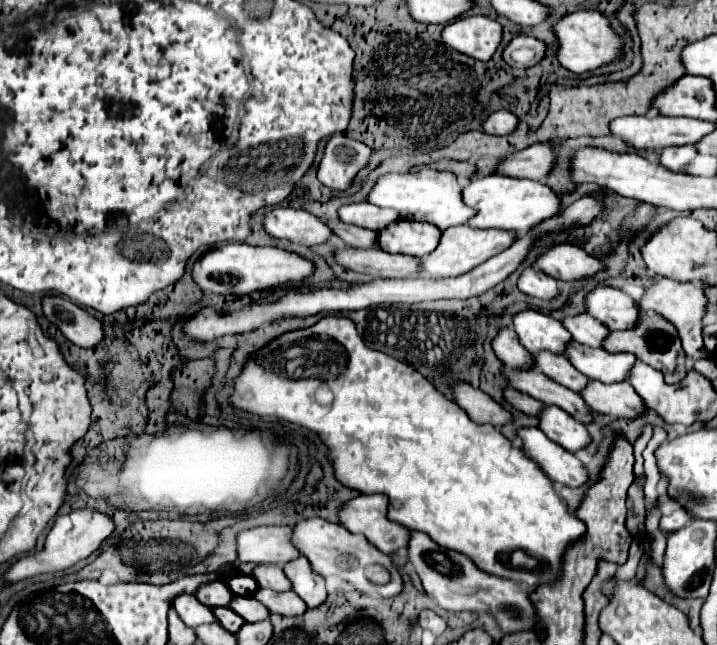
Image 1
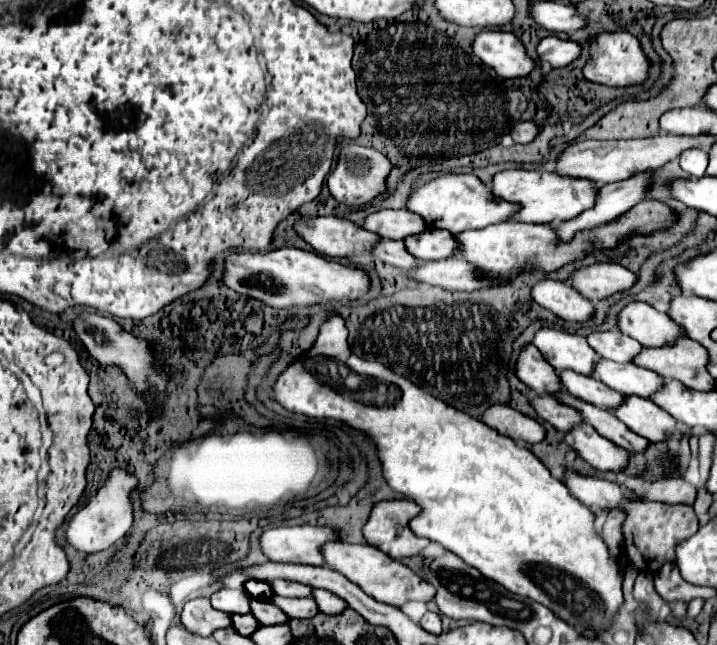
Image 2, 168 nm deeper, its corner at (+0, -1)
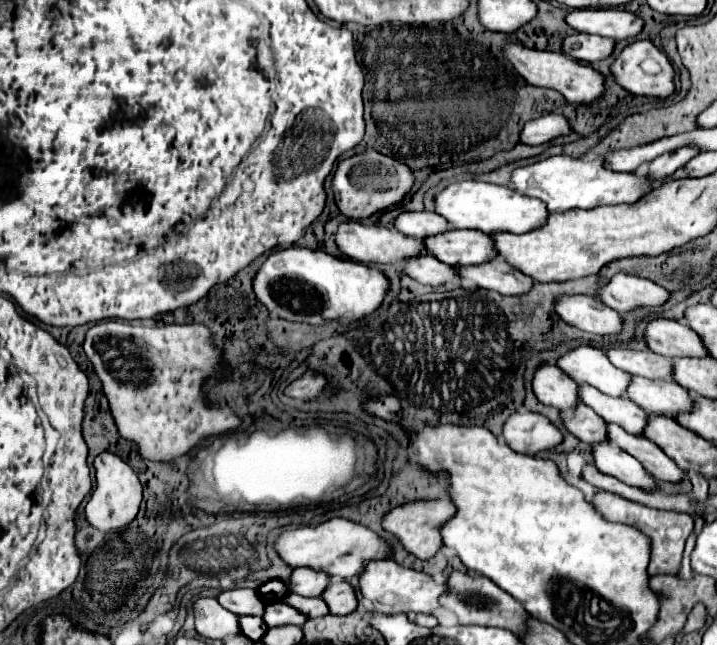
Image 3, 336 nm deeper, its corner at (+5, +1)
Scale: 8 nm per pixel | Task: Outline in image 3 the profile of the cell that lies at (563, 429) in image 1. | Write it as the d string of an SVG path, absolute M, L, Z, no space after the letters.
M607 440L597 442L597 444L591 444L591 454L593 454L597 470L611 474L629 486L651 488L651 490L657 488L653 482L653 476L643 470L639 460L633 458L631 454L627 454L625 450L621 450L619 446L615 446Z

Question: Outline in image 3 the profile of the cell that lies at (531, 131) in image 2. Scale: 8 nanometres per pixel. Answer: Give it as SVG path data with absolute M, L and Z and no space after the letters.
M545 114L537 120L527 122L521 128L521 142L529 144L529 146L537 146L537 144L545 144L561 134L569 134L569 124L563 116L557 114Z

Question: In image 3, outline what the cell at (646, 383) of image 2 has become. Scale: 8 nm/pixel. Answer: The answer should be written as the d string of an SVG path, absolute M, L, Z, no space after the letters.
M631 376L627 398L641 406L647 414L675 416L691 408L689 392L673 380L647 380L643 376Z

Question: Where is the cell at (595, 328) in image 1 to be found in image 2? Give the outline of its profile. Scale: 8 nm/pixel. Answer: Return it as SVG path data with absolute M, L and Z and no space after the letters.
M618 330L612 332L592 332L588 334L588 344L606 360L630 364L634 358L642 352L642 344L632 340L630 336L624 336Z

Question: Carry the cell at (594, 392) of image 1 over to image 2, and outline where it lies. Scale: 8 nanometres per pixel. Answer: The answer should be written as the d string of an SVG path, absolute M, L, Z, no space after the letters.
M628 396L624 406L616 410L616 416L650 442L668 442L670 438L682 438L684 434L678 430L678 422L672 416L646 398Z

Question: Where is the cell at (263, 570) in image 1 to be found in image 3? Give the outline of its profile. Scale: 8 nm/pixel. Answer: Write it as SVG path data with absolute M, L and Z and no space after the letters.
M295 568L287 582L287 588L289 592L295 592L299 596L321 596L327 584L329 576L325 572L315 572L311 568Z

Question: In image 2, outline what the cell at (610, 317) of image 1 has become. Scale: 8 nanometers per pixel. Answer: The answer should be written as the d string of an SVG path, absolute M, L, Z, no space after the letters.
M630 302L620 312L620 332L638 340L644 348L662 348L672 346L680 336L684 336L684 328L668 316L658 312L646 302Z

